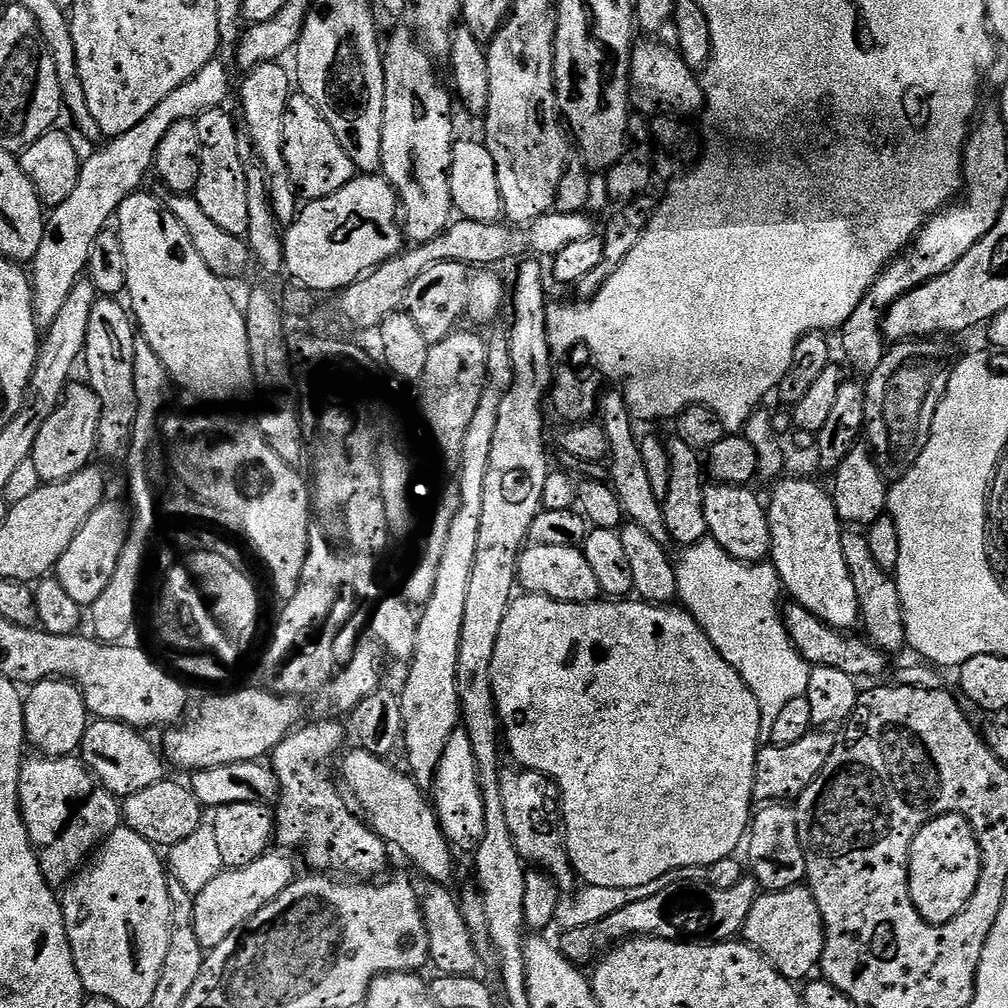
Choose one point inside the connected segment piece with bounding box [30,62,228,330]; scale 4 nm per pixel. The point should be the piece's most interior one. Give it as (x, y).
(114, 172)

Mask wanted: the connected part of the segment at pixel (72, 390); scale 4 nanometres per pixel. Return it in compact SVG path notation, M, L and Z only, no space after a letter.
M69 383L64 389L64 397L54 410L54 414L50 414L46 422L42 422L42 430L38 430L38 438L34 442L31 460L41 482L46 484L62 482L93 463L92 456L97 455L98 416L98 395L90 384Z

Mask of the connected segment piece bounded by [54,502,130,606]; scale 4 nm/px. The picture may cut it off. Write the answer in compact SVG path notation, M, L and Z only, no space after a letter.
M105 502L99 504L86 518L86 522L74 534L74 542L66 546L66 554L57 562L54 569L54 578L62 582L66 594L74 598L81 606L91 606L98 602L102 590L110 583L110 578L114 578L114 569L118 566L118 558L122 554L122 546L128 537L128 525L130 523L129 513L120 504Z

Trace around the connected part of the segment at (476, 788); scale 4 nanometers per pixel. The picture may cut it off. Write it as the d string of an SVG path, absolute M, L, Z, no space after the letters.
M463 726L454 730L450 742L446 744L442 762L436 771L435 792L434 807L436 816L440 819L440 831L448 839L449 844L459 851L461 848L468 854L475 853L486 830L486 810L482 804L476 758L474 749L470 746L470 734L466 734Z

